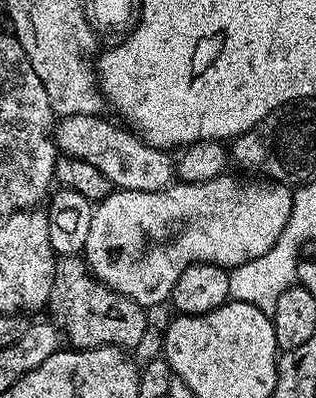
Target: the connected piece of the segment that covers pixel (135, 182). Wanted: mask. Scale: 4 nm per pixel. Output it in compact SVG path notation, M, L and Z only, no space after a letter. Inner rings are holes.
M64 115L54 124L56 148L64 156L89 161L110 181L112 188L125 191L163 191L176 178L175 163L166 150L149 145L126 126L114 127L99 115Z

